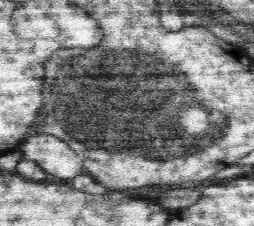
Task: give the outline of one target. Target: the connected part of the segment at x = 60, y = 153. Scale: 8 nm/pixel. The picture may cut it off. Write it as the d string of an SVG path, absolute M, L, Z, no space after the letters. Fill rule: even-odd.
M40 135L24 141L24 159L39 164L48 175L56 179L72 179L82 175L82 159L62 139Z

